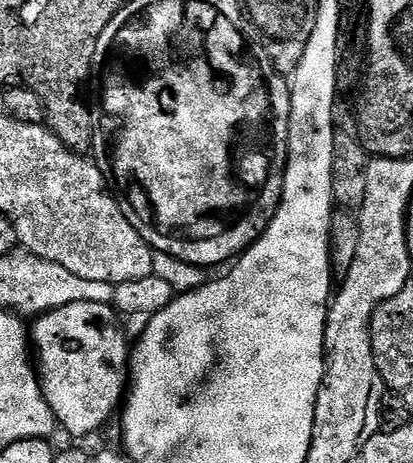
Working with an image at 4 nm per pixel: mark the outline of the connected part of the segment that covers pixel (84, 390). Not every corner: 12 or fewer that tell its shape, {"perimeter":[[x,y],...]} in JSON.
{"perimeter":[[112,304],[35,321],[38,381],[72,436],[117,415],[130,340]]}

